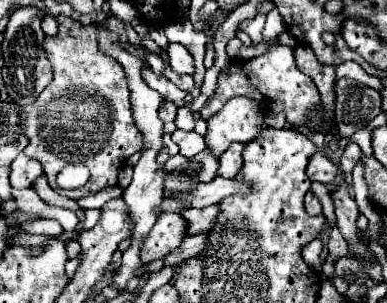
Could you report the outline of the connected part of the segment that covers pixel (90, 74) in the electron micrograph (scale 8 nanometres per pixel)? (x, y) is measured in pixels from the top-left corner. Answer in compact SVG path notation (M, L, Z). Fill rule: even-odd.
M57 16L59 32L51 38L45 38L43 50L53 66L53 80L51 84L37 96L37 100L25 108L25 136L29 138L27 148L23 150L29 158L37 158L43 164L43 170L49 178L51 188L67 196L71 200L79 200L83 196L89 196L91 192L97 192L101 188L109 188L117 184L117 174L125 166L127 158L143 148L141 132L135 128L133 122L133 110L129 102L129 88L125 80L125 70L117 60L111 60L111 56L105 56L99 50L97 44L97 30L101 26L95 24L81 24L79 20L71 20L67 16ZM65 164L85 164L91 170L91 180L77 190L61 190L55 184L55 176L59 174L61 166Z

